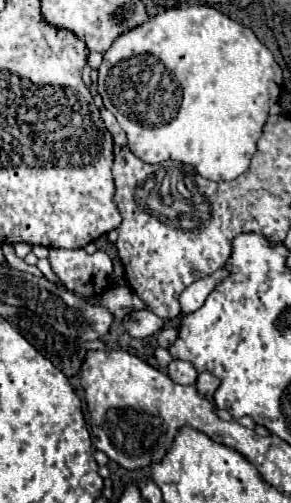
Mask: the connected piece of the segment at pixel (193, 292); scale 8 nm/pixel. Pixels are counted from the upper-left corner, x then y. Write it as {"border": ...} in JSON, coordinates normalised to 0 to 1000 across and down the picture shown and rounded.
{"border":[[[746,537],[739,545],[691,553],[691,557],[663,561],[649,573],[636,573],[636,581],[615,588],[622,620],[656,624],[656,620],[684,616],[704,604],[704,592],[718,588],[718,581],[739,573],[739,565],[753,565],[773,549],[780,549],[780,537]]]}

